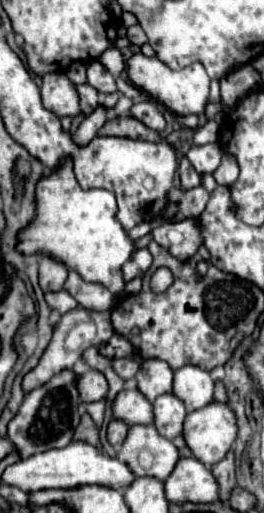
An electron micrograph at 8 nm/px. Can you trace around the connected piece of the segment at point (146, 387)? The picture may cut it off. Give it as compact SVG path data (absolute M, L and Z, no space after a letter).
M144 360L140 366L140 372L136 374L138 380L138 390L142 394L148 394L152 402L162 396L172 392L172 382L174 382L174 370L168 366L164 360Z

